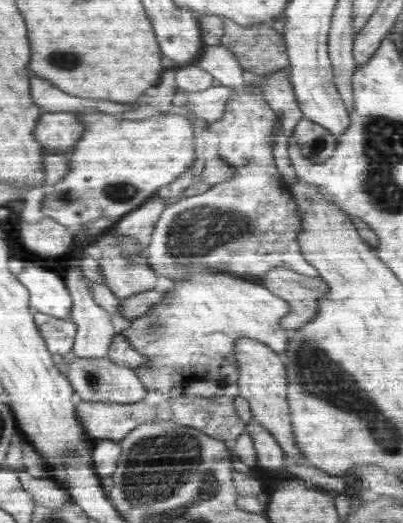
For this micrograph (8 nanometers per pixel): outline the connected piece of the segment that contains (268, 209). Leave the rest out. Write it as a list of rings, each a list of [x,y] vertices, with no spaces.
[[[221,44],[204,45],[202,57],[195,65],[211,77],[217,78],[222,86],[234,90],[234,96],[225,105],[223,117],[219,121],[206,124],[211,134],[219,138],[218,154],[229,163],[234,175],[228,181],[214,184],[210,190],[199,196],[183,198],[163,209],[160,219],[155,223],[151,242],[144,248],[148,263],[158,272],[162,284],[186,279],[192,272],[197,273],[197,269],[223,271],[241,278],[263,278],[275,267],[287,267],[310,277],[318,277],[317,267],[307,262],[300,249],[297,237],[302,220],[296,212],[297,204],[288,183],[280,177],[270,147],[269,135],[276,118],[273,108],[262,97],[251,95],[245,89],[246,83],[242,76],[244,70],[227,47]]]

